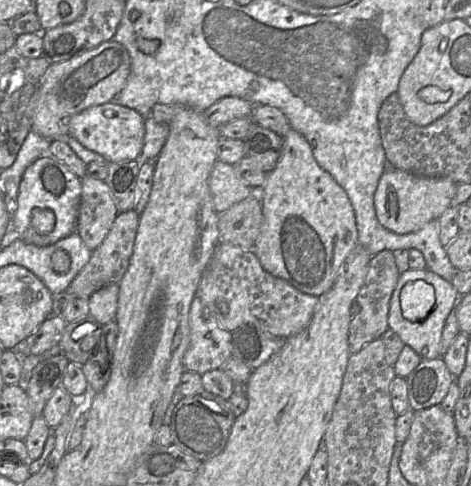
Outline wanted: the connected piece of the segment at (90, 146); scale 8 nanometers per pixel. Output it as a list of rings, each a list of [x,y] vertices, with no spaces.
[[[110,101],[70,117],[68,136],[77,139],[88,150],[100,154],[107,162],[138,160],[144,142],[145,118],[134,109]]]

